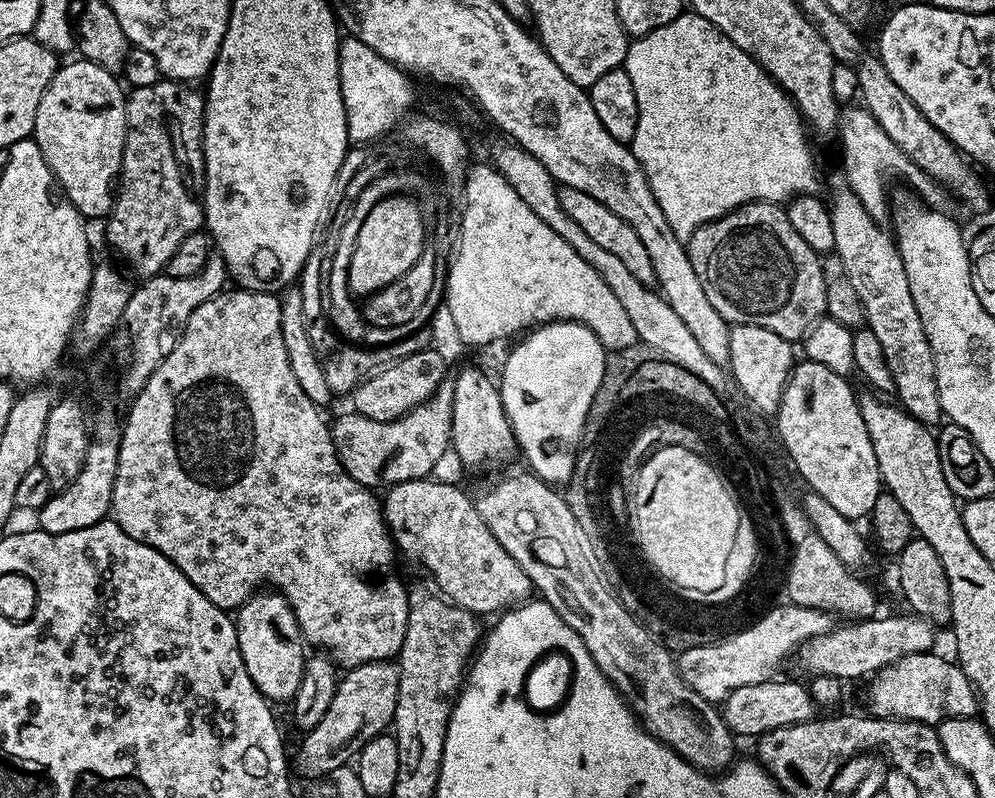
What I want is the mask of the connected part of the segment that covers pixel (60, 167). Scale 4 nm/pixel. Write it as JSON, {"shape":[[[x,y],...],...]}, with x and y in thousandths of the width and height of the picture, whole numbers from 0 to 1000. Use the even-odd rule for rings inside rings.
{"shape":[[[79,78],[73,85],[68,85],[57,94],[56,100],[52,105],[51,113],[46,118],[46,123],[42,128],[42,133],[36,140],[36,163],[34,167],[34,179],[36,187],[42,193],[42,198],[48,209],[48,217],[52,219],[52,226],[60,236],[60,241],[70,253],[70,258],[74,258],[74,263],[78,263],[78,268],[82,268],[82,273],[86,273],[89,281],[93,283],[102,283],[108,276],[116,277],[119,271],[121,254],[125,252],[125,223],[127,219],[127,207],[129,203],[129,127],[127,124],[126,112],[121,112],[121,105],[114,91],[103,88],[97,80],[91,78]]]}

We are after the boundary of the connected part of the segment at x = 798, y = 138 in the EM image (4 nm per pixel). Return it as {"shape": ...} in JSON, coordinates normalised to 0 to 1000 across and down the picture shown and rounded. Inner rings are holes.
{"shape":[[[698,13],[680,14],[657,43],[645,48],[645,53],[632,55],[627,61],[625,79],[629,93],[633,93],[633,99],[637,103],[637,113],[641,113],[641,128],[643,129],[643,152],[641,153],[641,168],[637,172],[639,188],[644,199],[647,201],[651,211],[651,218],[655,224],[655,232],[659,234],[659,242],[663,246],[664,254],[667,256],[668,264],[678,278],[696,278],[704,272],[712,269],[720,262],[726,262],[736,252],[743,251],[744,247],[769,246],[777,253],[791,253],[799,247],[809,243],[816,243],[820,237],[820,201],[816,197],[816,185],[812,182],[813,167],[810,164],[809,152],[804,149],[804,139],[796,129],[796,122],[791,120],[780,102],[764,94],[764,89],[730,49],[730,43],[722,38],[710,23]]]}

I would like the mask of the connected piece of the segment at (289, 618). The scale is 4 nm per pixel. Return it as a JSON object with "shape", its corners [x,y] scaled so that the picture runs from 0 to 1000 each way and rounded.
{"shape":[[[261,739],[242,757],[235,772],[239,815],[255,860],[270,880],[292,878],[304,855],[308,826],[307,803],[295,774],[295,764],[277,739]]]}

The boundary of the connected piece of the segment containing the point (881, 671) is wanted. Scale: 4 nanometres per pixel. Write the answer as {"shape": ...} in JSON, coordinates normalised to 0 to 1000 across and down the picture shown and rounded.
{"shape":[[[940,816],[911,820],[898,831],[881,838],[871,853],[871,891],[877,897],[922,902],[938,910],[955,900],[980,898],[983,892],[980,862],[960,826],[952,827],[941,821]]]}

